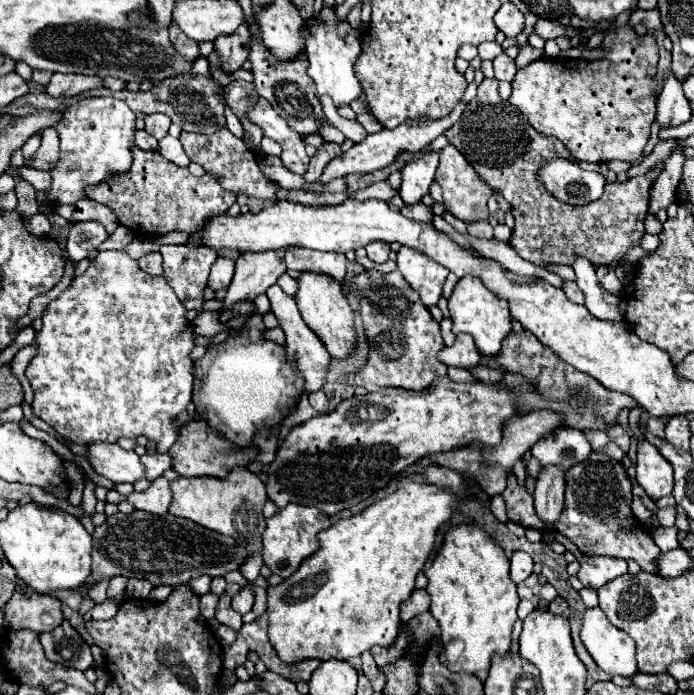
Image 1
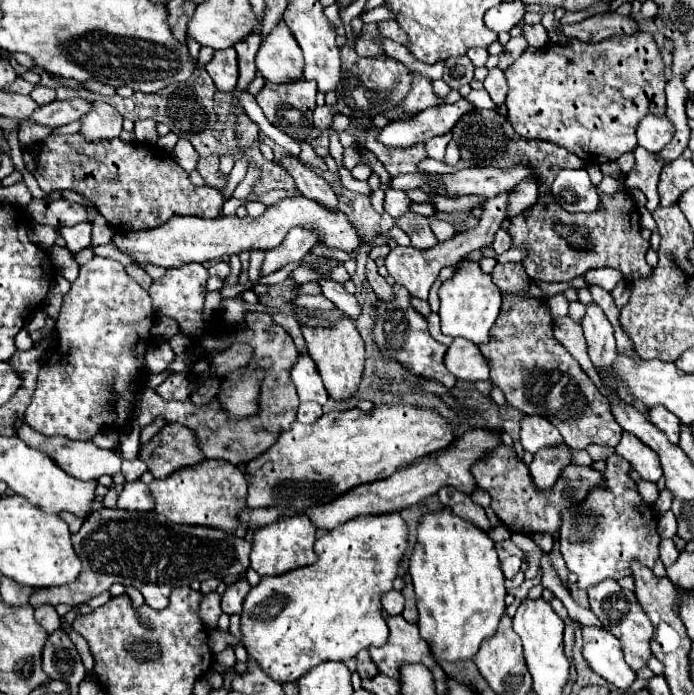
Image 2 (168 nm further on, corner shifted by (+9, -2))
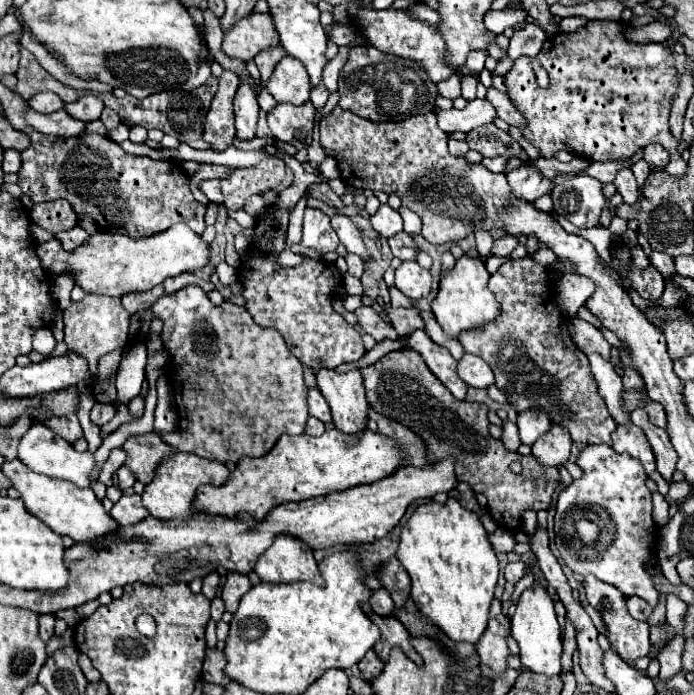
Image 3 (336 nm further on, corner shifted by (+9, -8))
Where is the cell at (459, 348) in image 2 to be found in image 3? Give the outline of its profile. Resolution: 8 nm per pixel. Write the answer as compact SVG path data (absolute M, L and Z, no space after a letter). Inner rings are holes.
M471 354L463 356L463 360L457 366L457 374L463 382L467 382L473 388L489 388L495 382L493 372L487 366L487 362L483 362L479 356L471 356Z

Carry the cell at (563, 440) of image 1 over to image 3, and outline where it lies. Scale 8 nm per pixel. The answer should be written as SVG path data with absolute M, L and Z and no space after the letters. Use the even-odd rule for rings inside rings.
M529 408L527 412L521 412L517 416L517 426L519 426L521 442L531 446L539 436L543 436L551 428L551 420L547 412L543 414L539 408Z

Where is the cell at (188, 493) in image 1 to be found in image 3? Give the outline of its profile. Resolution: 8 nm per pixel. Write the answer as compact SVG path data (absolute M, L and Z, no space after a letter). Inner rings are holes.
M175 452L171 456L167 456L163 462L159 462L159 468L155 470L153 480L145 486L141 498L143 498L143 506L149 510L151 516L167 520L167 518L175 518L175 516L191 516L193 512L193 498L195 492L201 484L213 484L213 486L221 486L229 476L229 470L225 468L225 464L221 462L213 462L207 458L199 458L187 452Z

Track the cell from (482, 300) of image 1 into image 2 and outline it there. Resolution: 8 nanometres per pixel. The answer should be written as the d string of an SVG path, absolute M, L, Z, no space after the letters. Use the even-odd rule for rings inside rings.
M463 262L461 268L455 272L455 276L441 284L439 288L439 300L441 300L441 332L447 336L463 336L471 340L473 344L481 346L489 342L489 330L493 328L499 306L501 306L501 290L495 286L489 274L483 274L477 262Z

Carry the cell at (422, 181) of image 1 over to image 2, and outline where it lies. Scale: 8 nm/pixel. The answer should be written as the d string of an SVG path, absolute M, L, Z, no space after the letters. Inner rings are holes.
M395 192L395 194L385 194L385 212L389 212L393 218L403 216L405 212L409 212L409 206L413 202L409 200L409 196L405 192Z

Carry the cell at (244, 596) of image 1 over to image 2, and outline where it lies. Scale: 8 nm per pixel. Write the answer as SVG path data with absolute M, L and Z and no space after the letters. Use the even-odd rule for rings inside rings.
M239 580L227 586L223 600L221 600L221 608L225 614L241 614L243 612L243 600L249 594L247 590L249 582L247 580Z

